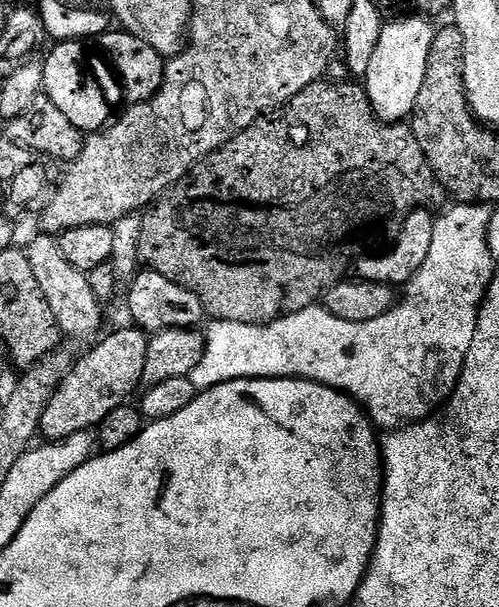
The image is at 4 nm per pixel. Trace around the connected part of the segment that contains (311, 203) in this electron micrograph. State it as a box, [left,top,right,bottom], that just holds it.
[138,81,446,325]

